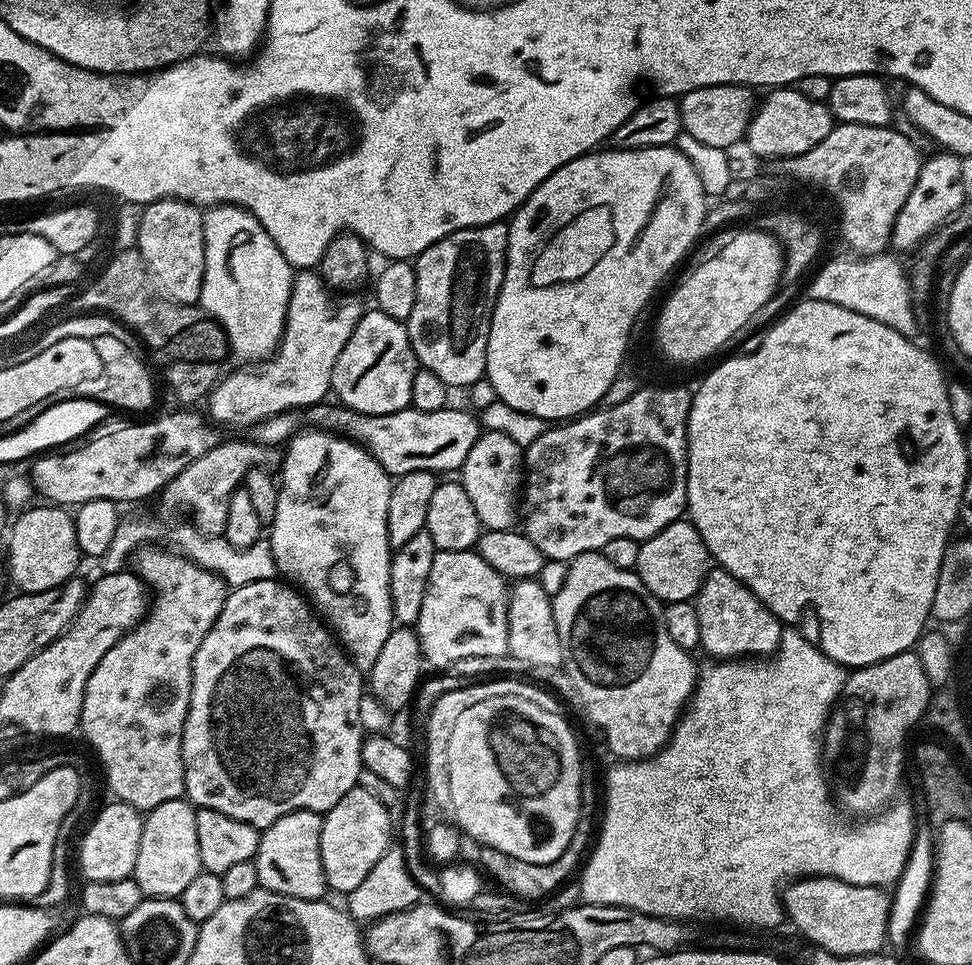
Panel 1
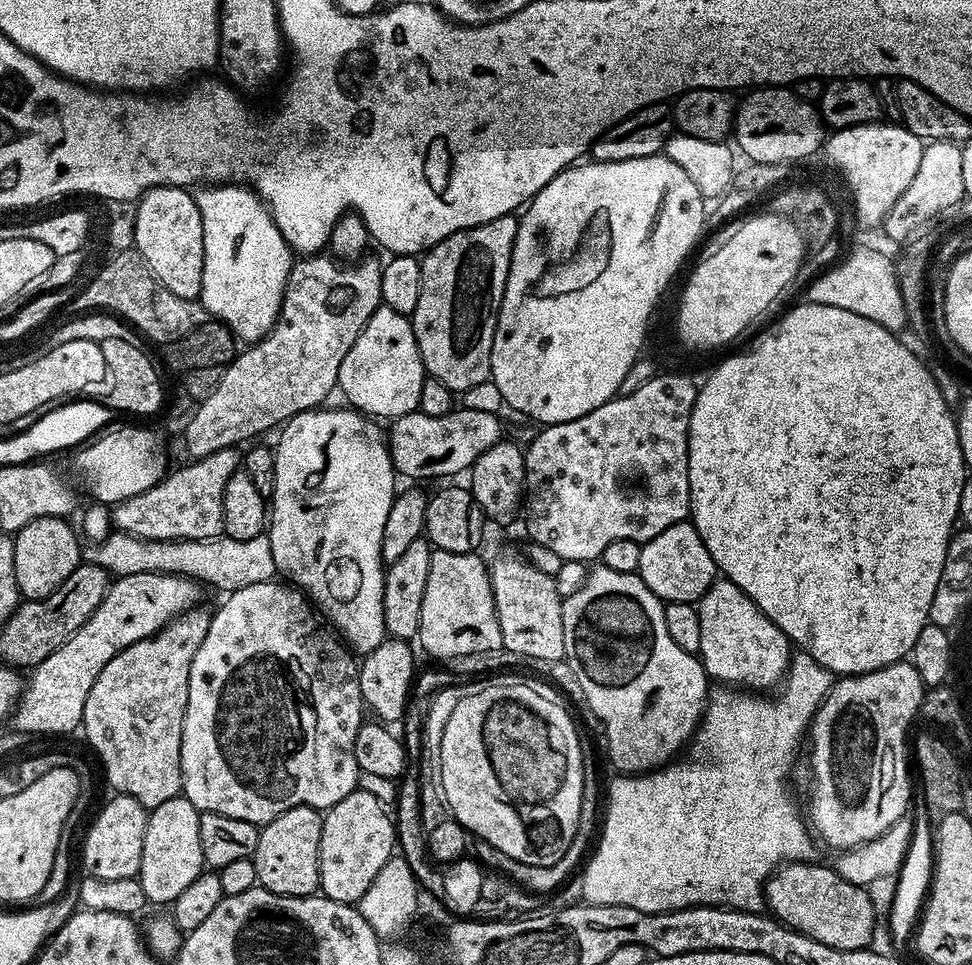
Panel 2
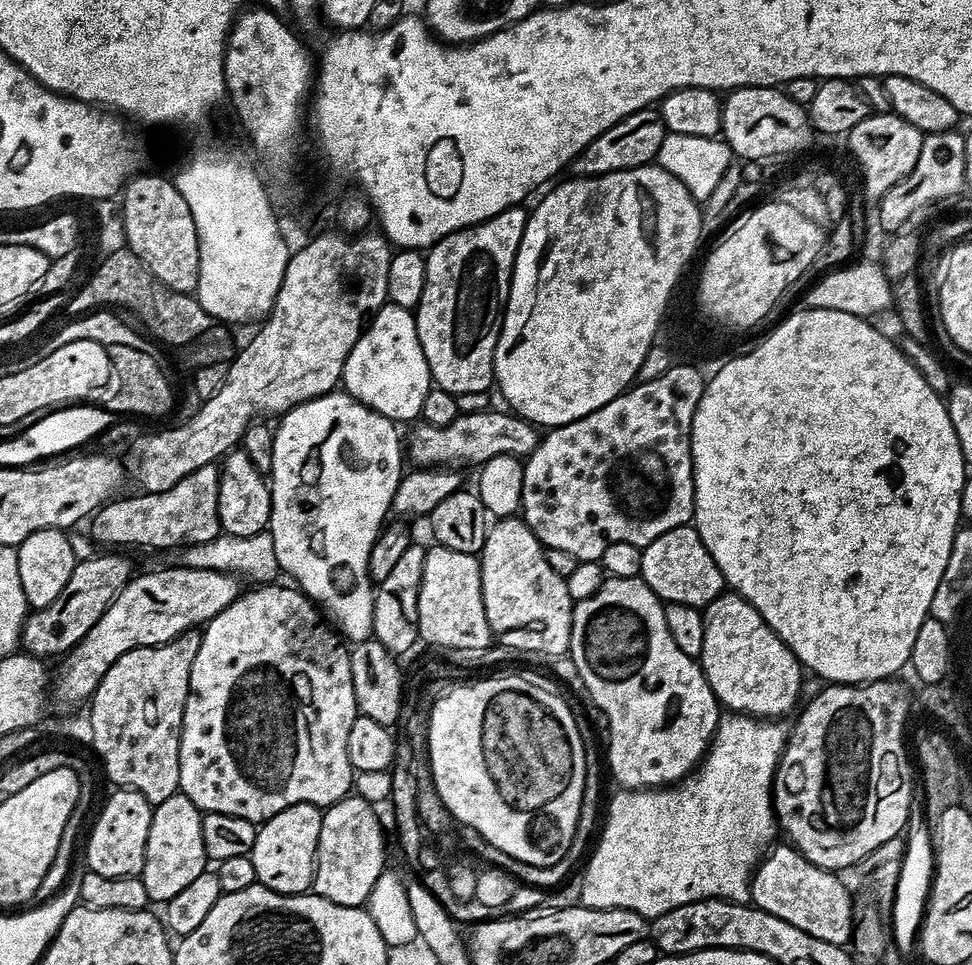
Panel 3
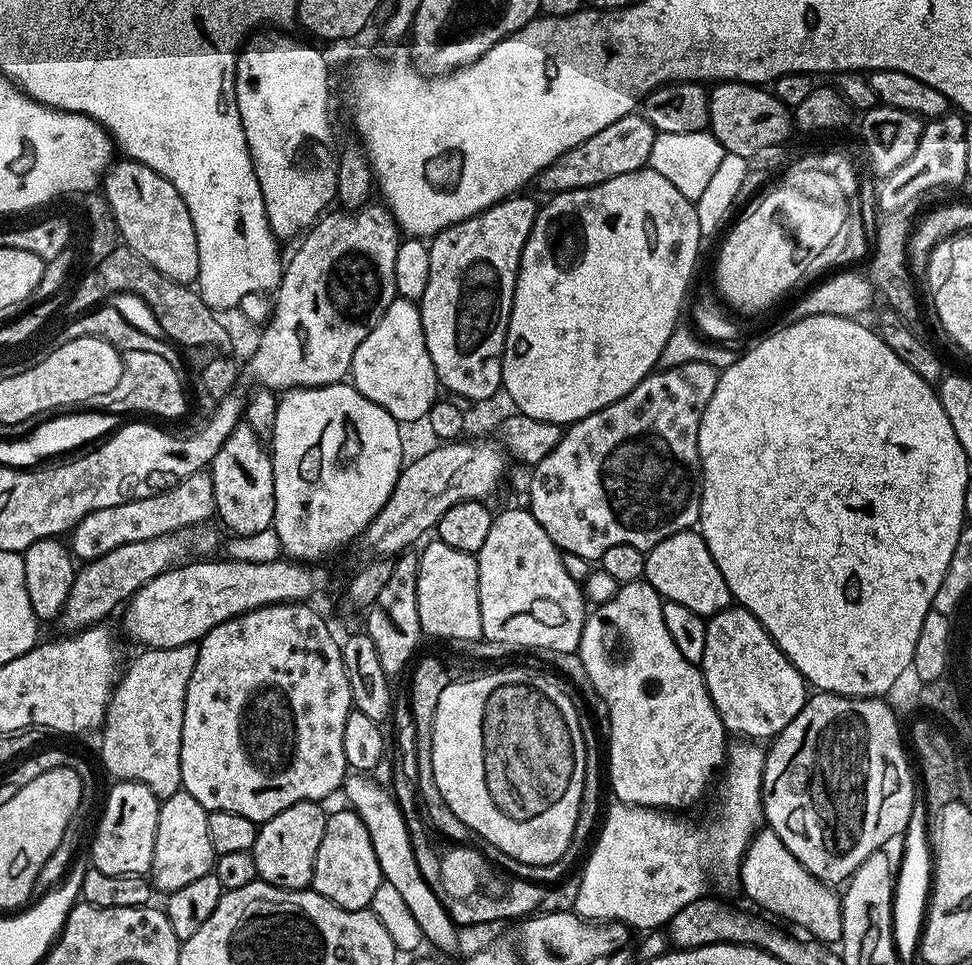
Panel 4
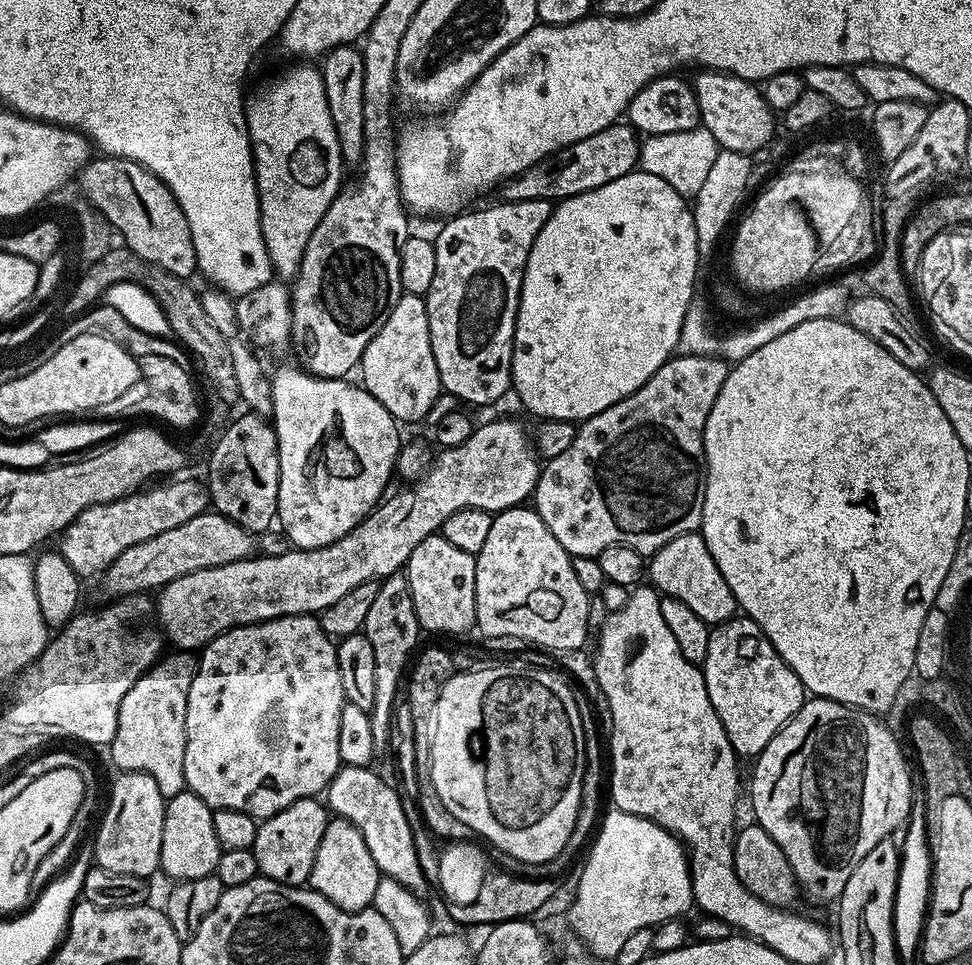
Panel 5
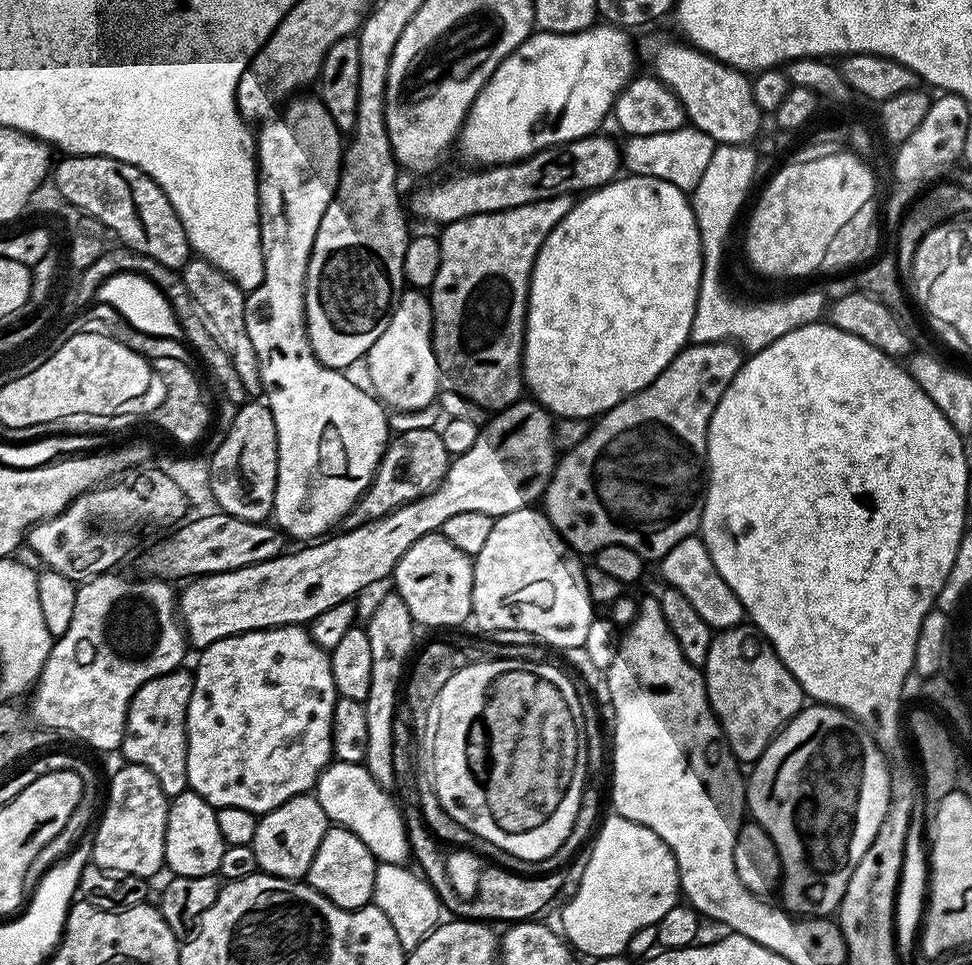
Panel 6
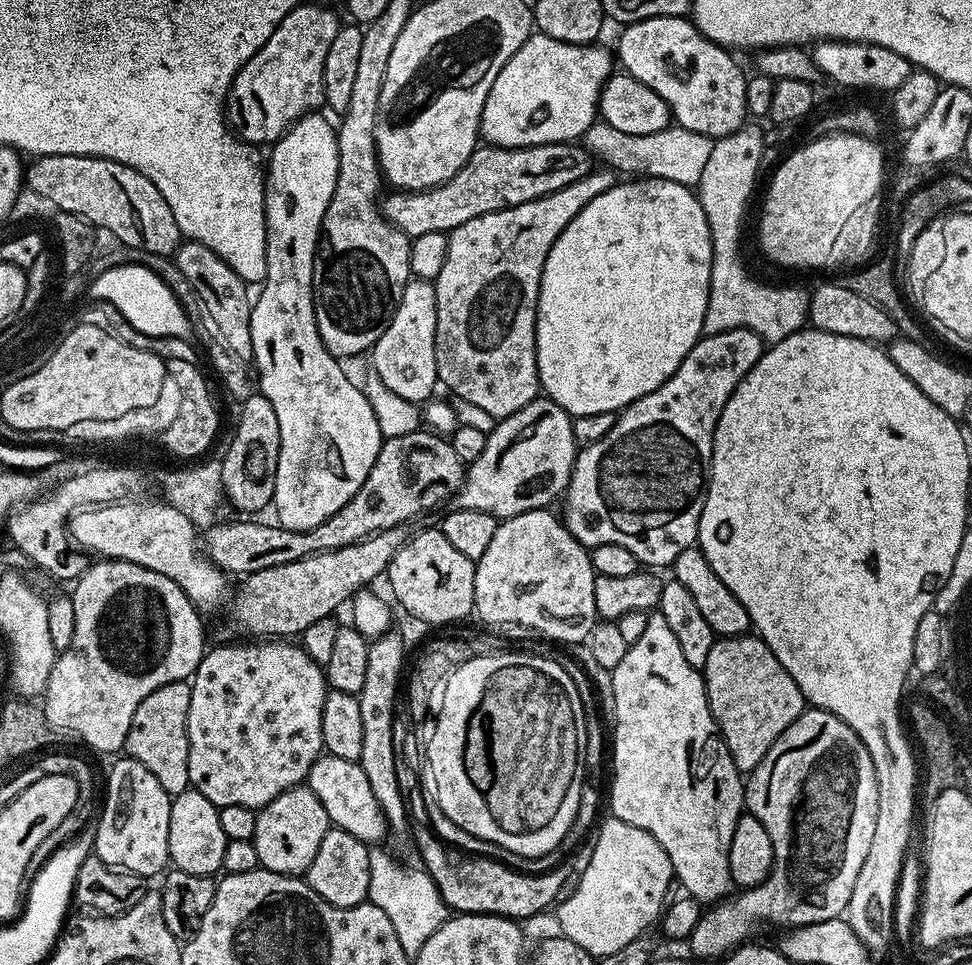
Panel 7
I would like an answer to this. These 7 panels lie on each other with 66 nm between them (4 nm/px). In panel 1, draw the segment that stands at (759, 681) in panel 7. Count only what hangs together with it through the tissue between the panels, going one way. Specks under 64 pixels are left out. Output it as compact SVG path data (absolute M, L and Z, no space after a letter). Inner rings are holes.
M713 567L694 601L698 610L700 648L716 660L767 658L780 647L782 622L740 581L723 568Z

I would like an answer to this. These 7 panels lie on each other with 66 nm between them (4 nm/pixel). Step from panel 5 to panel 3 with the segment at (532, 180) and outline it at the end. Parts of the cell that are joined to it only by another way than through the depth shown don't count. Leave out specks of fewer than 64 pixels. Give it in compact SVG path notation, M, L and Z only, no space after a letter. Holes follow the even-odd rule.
M655 107L638 110L622 118L622 122L610 126L610 130L598 134L598 138L594 138L594 142L590 142L586 150L578 153L570 165L571 175L576 178L605 176L618 170L630 170L653 163L657 159L663 138L668 133L668 127L662 122Z

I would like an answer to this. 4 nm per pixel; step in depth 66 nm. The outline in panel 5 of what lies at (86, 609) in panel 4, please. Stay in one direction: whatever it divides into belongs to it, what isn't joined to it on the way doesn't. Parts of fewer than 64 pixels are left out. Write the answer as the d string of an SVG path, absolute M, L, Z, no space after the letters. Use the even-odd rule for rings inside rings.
M205 510L190 518L190 522L174 526L174 530L154 534L154 538L146 538L146 542L138 542L138 546L122 550L122 554L118 554L118 558L114 558L114 562L110 562L110 566L99 577L98 583L104 587L108 598L148 594L182 578L182 574L194 574L194 570L206 570L210 566L226 566L226 562L246 560L253 552L253 533L247 532L238 526L238 522L226 518L218 511Z

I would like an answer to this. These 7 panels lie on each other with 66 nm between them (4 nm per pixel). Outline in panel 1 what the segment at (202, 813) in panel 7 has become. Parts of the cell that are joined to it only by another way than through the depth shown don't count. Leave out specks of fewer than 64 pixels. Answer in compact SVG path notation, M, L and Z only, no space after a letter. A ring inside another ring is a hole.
M187 799L162 802L144 816L142 838L138 842L138 858L131 879L143 890L145 897L179 898L182 890L202 871L196 833L196 808Z

